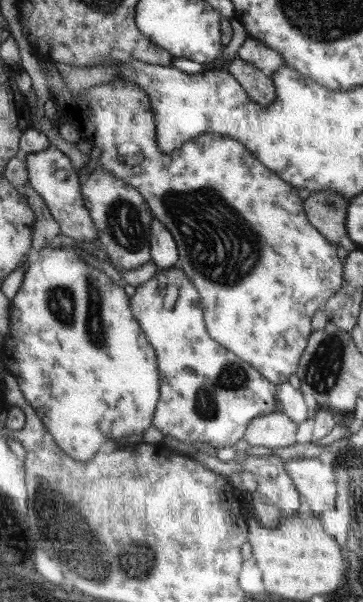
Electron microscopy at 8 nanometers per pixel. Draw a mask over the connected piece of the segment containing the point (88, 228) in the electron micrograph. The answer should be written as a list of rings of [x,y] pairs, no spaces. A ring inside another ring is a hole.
[[[50,141],[50,148],[43,152],[24,155],[24,161],[27,163],[27,172],[31,186],[40,194],[45,201],[53,218],[58,222],[61,233],[72,237],[78,242],[95,241],[99,237],[99,228],[95,220],[91,217],[90,210],[86,202],[82,201],[80,195],[80,180],[70,159],[56,145]],[[56,171],[66,171],[68,177],[64,181],[56,179]]]

